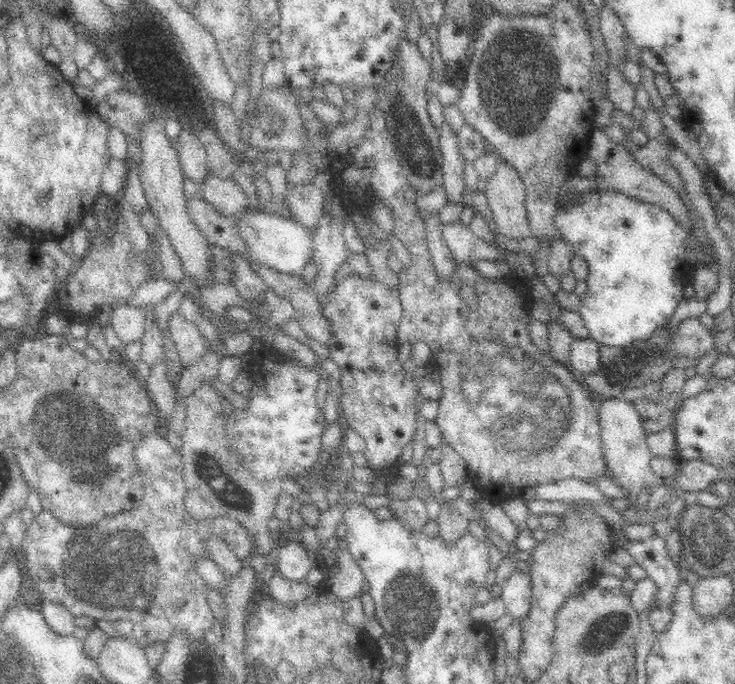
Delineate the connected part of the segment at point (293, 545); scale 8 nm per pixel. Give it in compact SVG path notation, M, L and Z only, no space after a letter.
M298 537L282 540L276 566L286 578L304 581L314 565L313 555Z

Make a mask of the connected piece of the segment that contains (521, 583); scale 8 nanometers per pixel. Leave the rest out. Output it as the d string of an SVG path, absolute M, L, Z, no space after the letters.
M516 569L501 588L501 600L504 602L506 612L512 616L512 622L518 625L529 615L531 589L530 573L522 573Z

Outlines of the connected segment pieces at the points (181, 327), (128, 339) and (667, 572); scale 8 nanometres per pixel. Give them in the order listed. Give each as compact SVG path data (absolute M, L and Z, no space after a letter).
M179 311L168 317L170 317L168 328L170 328L172 340L176 345L182 367L186 367L203 356L206 345L202 339L202 333L193 322L185 320Z
M118 305L112 308L109 316L124 350L128 345L140 341L140 338L143 336L145 326L144 314L144 306L133 308L128 305Z
M612 529L615 533L615 540L617 540L617 546L623 546L627 548L627 551L631 554L631 557L635 562L644 568L647 572L647 577L654 582L656 585L656 599L657 606L664 609L670 610L670 603L673 602L676 588L681 580L680 575L678 575L678 567L676 563L672 561L672 557L668 552L668 547L666 546L666 537L654 533L651 537L641 541L628 541L623 538L623 534L620 531Z

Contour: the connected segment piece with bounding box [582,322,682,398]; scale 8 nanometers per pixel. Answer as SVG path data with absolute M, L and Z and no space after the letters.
M668 322L661 328L658 328L650 338L647 340L636 340L633 344L624 347L614 347L614 346L600 346L600 372L596 376L586 376L583 378L582 383L586 386L591 393L599 393L603 398L619 396L624 393L624 390L629 390L632 388L640 389L647 385L654 385L666 377L666 374L672 370L672 368L678 366L678 356L670 355L670 349L668 346L672 344L672 338L674 334L678 332L678 328L682 326L682 323L678 325L670 325Z

